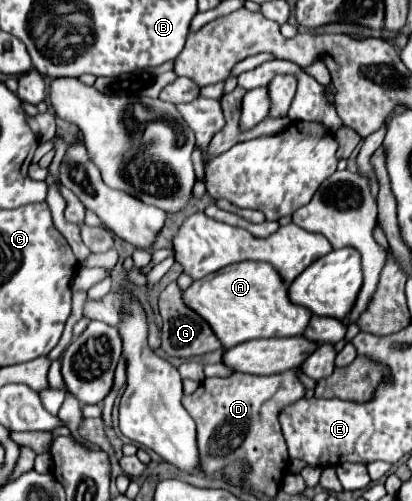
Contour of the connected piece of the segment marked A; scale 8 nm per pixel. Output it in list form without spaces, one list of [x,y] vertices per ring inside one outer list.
[[[240,262],[208,274],[184,290],[184,302],[212,326],[224,348],[258,338],[300,336],[312,318],[308,308],[290,302],[282,276],[268,262]]]

